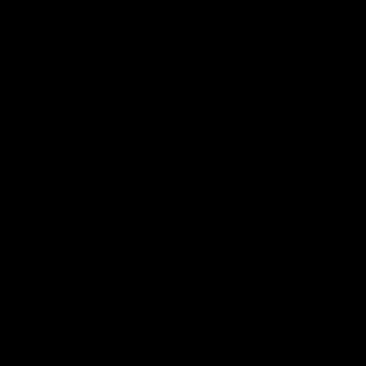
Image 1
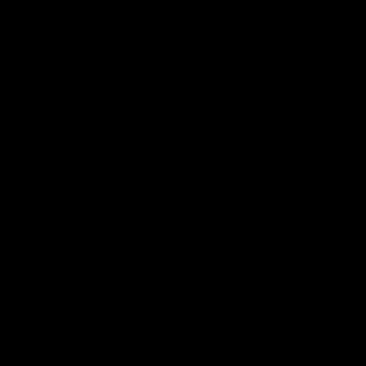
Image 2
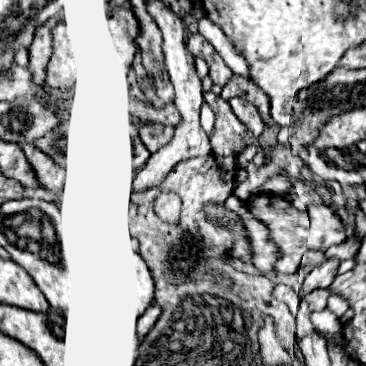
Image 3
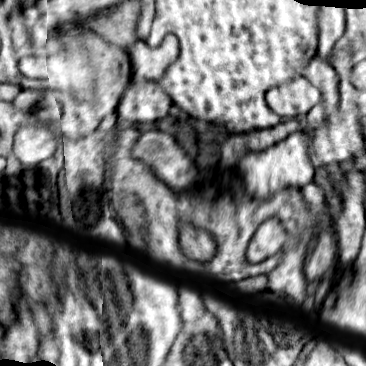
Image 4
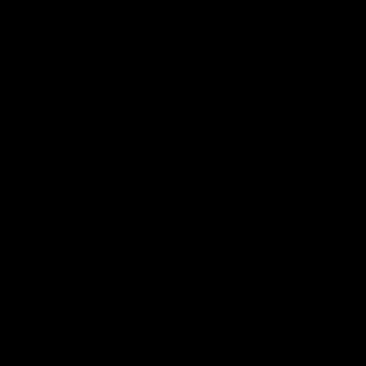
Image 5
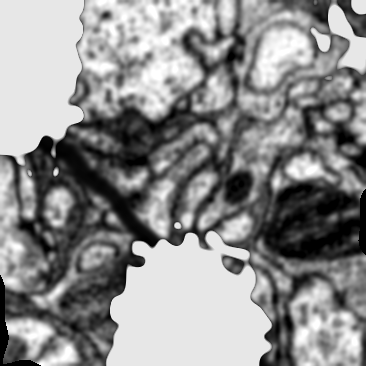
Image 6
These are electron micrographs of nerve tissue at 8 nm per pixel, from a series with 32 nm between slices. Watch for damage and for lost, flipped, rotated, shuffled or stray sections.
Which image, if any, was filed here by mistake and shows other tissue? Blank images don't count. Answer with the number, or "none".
3

